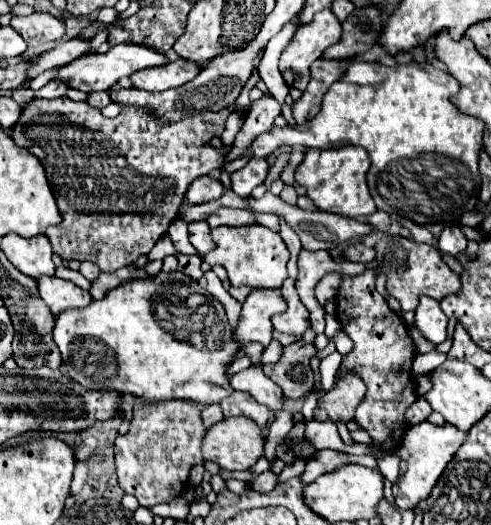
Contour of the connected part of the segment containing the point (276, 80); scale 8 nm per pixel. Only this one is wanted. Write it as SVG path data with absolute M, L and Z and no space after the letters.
M295 16L295 20L291 20L291 22L287 22L287 24L283 26L283 30L269 40L269 44L265 46L265 54L263 54L263 58L261 58L259 66L257 66L257 72L259 72L261 80L265 82L265 86L269 88L269 92L271 92L281 104L285 102L285 96L289 94L289 86L285 84L285 80L283 80L277 64L279 64L281 52L283 52L285 46L291 42L297 26L299 26L299 16Z

